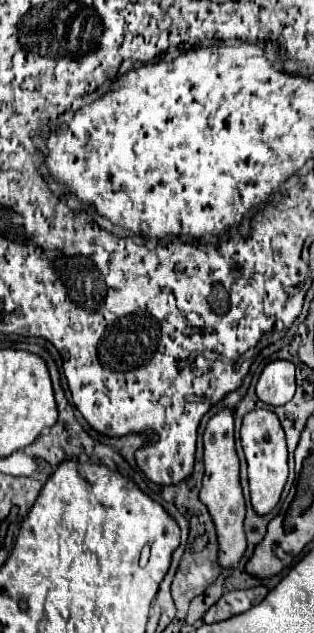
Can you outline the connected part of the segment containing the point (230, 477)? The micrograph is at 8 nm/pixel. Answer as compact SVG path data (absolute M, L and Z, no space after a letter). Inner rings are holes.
M221 410L207 422L207 430L203 434L205 440L205 476L199 500L207 506L219 542L217 562L221 568L233 568L241 560L245 552L245 534L243 534L243 518L245 518L245 500L239 486L239 458L235 452L233 440L233 412Z

